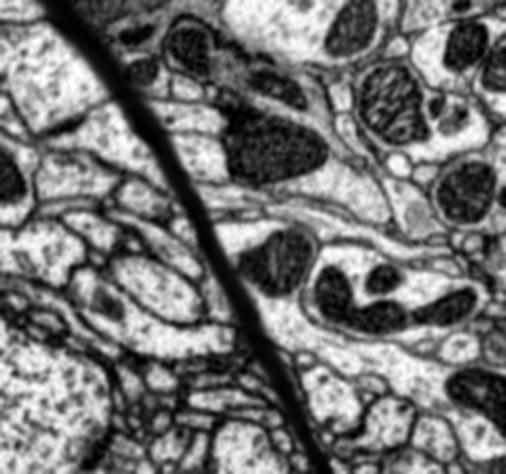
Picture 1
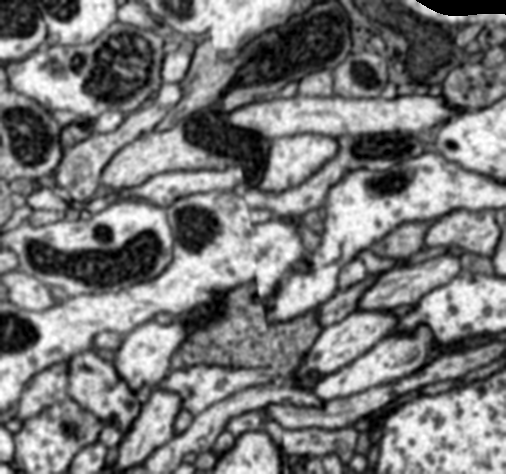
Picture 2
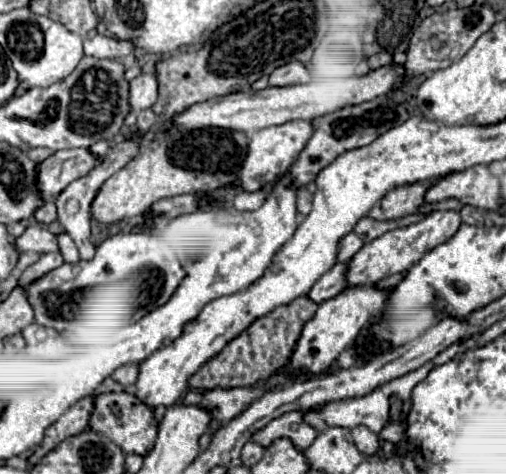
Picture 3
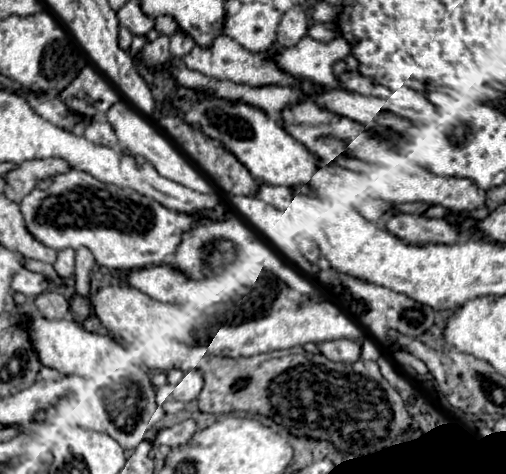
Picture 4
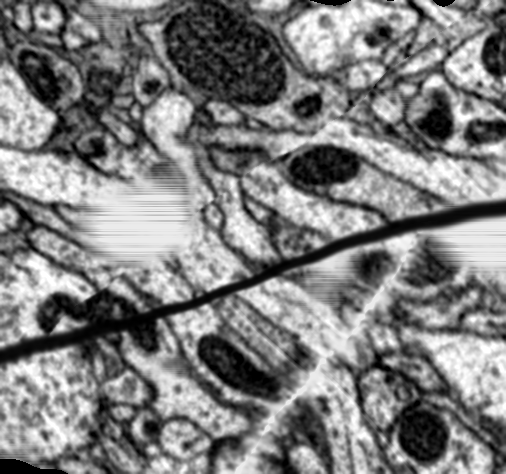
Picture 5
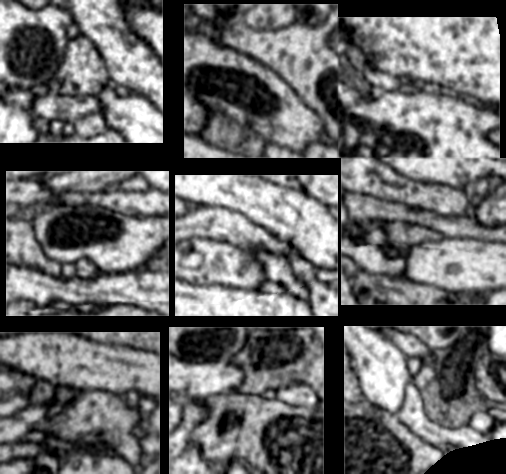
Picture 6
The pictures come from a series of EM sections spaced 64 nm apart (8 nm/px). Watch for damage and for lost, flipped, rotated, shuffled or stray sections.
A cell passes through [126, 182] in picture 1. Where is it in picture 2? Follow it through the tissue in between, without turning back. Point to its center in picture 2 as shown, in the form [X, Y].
[407, 239]

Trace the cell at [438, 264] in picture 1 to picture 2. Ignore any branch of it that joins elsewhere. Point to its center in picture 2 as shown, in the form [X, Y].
[45, 217]

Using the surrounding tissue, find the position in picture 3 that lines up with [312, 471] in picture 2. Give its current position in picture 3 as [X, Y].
[343, 444]

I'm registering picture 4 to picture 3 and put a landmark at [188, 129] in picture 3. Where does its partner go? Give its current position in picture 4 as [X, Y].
[236, 330]

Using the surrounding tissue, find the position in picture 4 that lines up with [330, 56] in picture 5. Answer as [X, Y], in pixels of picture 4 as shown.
[225, 442]

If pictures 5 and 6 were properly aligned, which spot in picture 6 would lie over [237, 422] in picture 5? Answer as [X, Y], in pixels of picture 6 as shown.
[227, 42]

